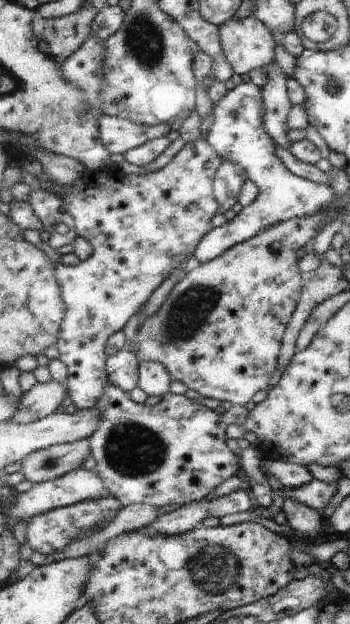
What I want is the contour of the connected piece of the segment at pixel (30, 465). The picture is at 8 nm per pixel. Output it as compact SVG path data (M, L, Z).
M88 439L53 445L29 454L21 463L20 472L34 485L52 481L83 468L89 454L92 452Z

